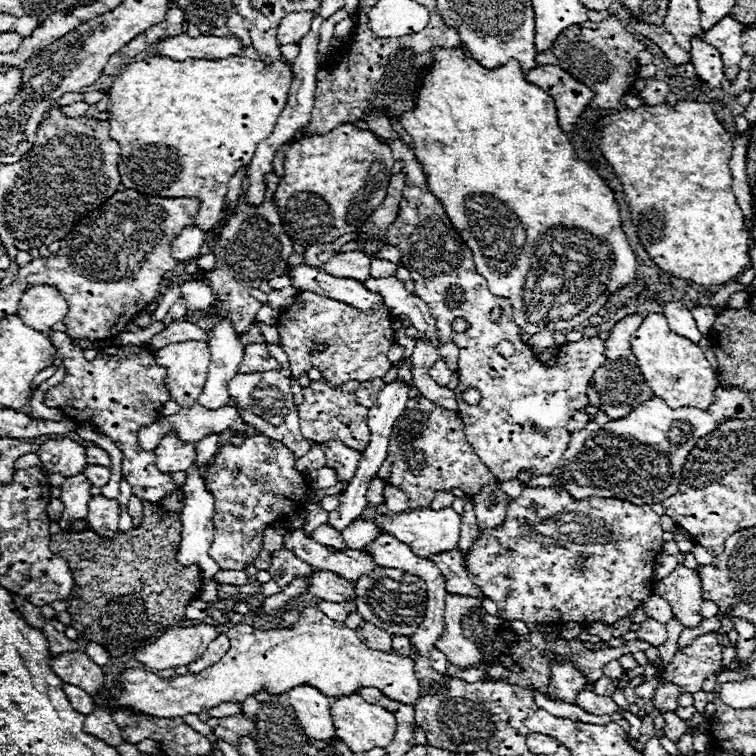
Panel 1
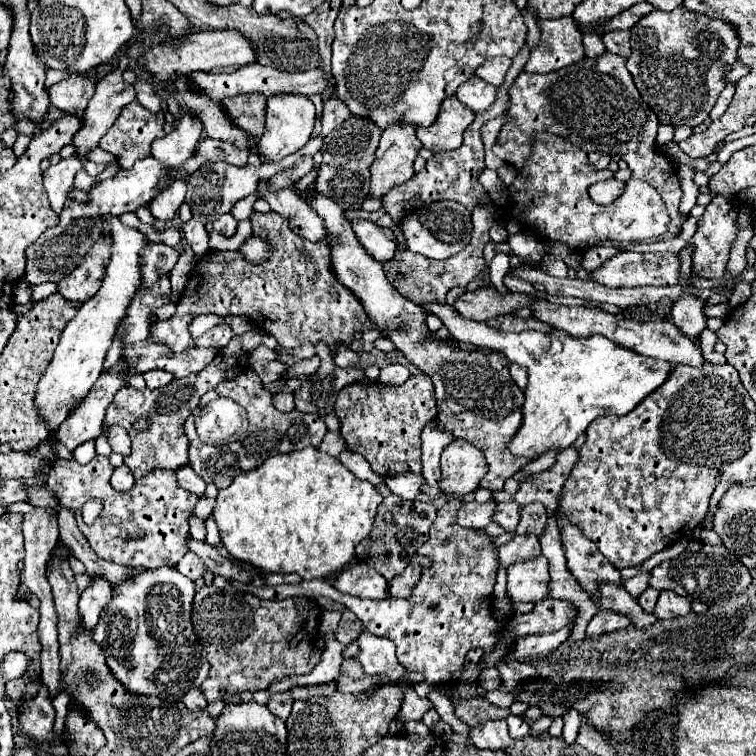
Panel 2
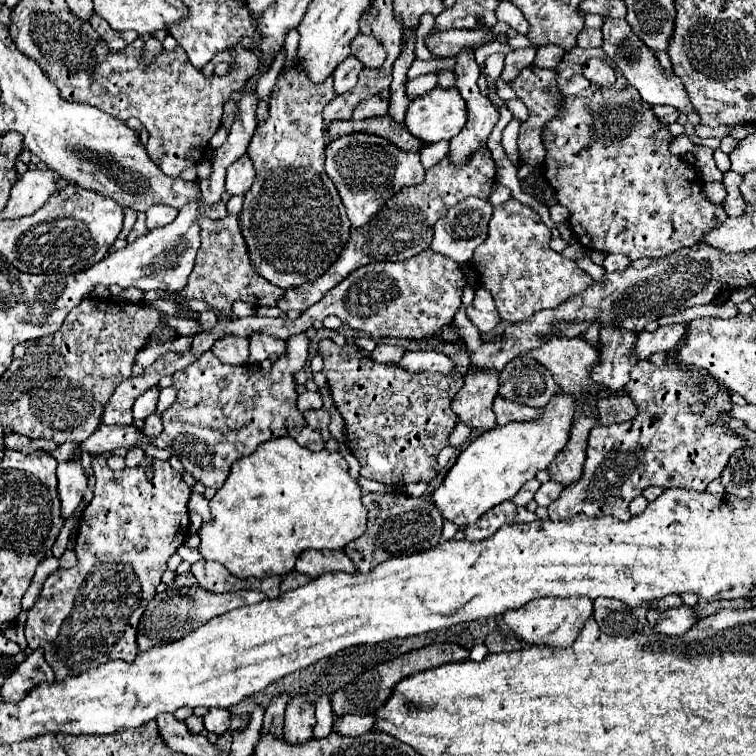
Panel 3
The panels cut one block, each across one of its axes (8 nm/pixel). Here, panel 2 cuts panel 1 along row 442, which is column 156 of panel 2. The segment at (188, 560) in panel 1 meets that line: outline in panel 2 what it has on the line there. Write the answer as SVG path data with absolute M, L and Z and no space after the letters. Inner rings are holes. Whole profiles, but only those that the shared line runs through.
M172 182L170 188L162 190L148 206L148 210L152 212L152 216L162 222L168 224L170 220L176 218L180 204L184 202L186 196L186 182Z

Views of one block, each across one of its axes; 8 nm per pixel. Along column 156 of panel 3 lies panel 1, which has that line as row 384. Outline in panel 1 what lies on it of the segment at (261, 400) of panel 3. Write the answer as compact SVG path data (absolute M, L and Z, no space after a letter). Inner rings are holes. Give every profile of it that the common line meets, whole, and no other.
M438 360L438 362L434 362L432 368L430 368L430 376L432 376L432 380L434 380L438 386L448 386L452 372L450 372L450 368L448 368L446 362Z

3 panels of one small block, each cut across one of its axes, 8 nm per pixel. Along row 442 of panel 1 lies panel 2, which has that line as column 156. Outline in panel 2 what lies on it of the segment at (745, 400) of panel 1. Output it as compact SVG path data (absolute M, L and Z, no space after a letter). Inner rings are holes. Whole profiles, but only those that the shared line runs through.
M170 566L128 576L112 588L112 600L104 606L92 636L104 650L112 674L126 690L180 698L180 690L176 692L172 684L180 688L180 684L202 684L208 678L208 656L192 630L192 600L194 582Z

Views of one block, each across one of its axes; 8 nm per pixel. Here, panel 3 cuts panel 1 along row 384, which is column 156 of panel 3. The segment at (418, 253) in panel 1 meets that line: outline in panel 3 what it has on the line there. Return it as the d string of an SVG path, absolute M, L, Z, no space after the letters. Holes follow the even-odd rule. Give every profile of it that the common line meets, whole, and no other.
M96 456L92 458L92 470L96 478L94 498L80 518L80 528L74 546L78 564L70 570L58 568L46 578L42 594L38 602L28 610L26 620L28 648L44 650L46 662L52 666L56 680L82 674L84 670L102 666L102 662L110 660L134 662L134 658L138 656L136 630L140 616L146 604L154 598L156 586L162 582L168 558L178 550L178 546L182 546L188 540L190 534L188 528L190 488L182 482L182 476L174 472L168 462L146 456L144 464L114 472L110 468L102 468L102 456ZM148 464L154 466L152 480L144 476L144 468Z

